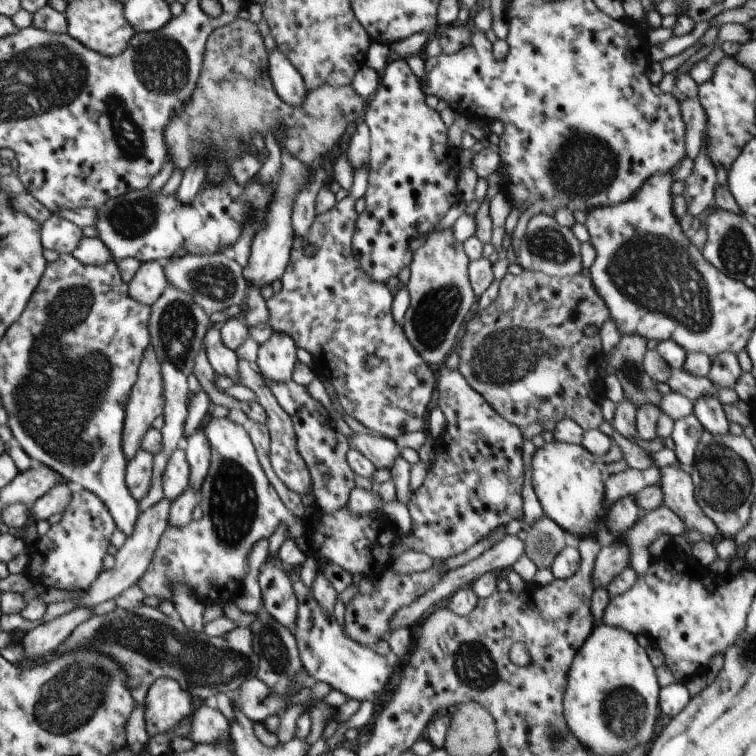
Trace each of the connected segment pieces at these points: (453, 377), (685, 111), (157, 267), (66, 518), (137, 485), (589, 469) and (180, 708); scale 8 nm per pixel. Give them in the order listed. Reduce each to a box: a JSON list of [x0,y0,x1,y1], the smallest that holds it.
[[400,368,524,562],[679,98,707,160],[129,261,170,306],[28,487,116,590],[125,450,153,501],[532,440,609,540],[145,679,193,737]]

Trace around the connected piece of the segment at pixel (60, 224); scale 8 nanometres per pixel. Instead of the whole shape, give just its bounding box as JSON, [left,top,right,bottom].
[41,213,83,255]

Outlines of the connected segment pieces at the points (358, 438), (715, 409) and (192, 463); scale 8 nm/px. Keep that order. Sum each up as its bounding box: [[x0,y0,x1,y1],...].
[[348,433,401,469],[693,397,729,439],[182,427,211,494]]

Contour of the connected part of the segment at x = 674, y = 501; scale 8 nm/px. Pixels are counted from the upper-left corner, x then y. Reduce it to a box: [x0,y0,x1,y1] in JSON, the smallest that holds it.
[660,465,719,536]

